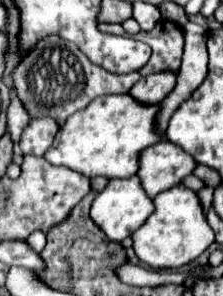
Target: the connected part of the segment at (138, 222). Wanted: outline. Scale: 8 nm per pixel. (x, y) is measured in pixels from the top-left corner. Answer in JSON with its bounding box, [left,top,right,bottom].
[91,177,153,243]

